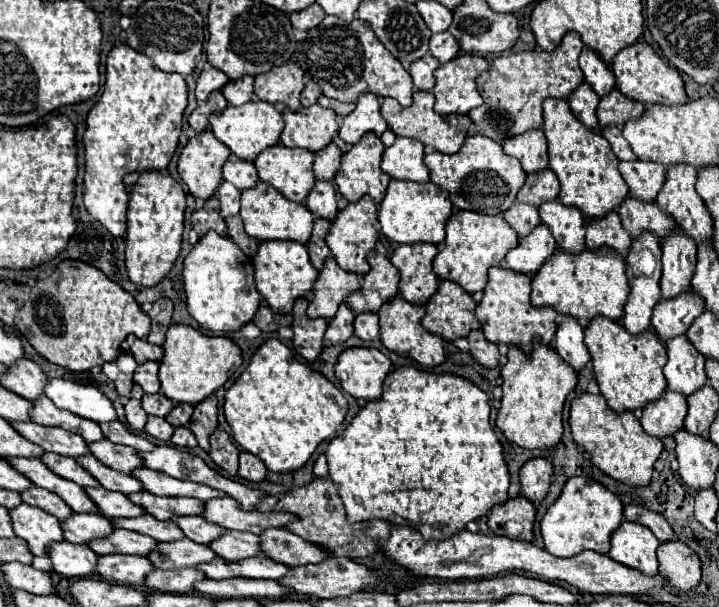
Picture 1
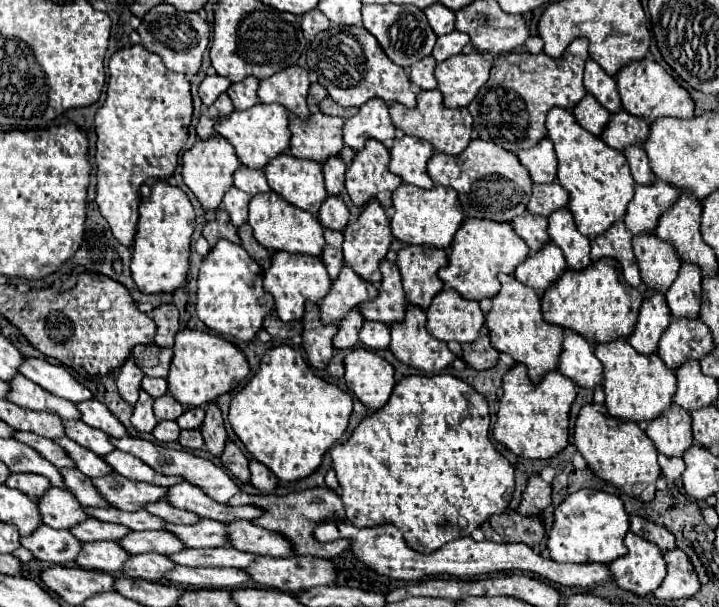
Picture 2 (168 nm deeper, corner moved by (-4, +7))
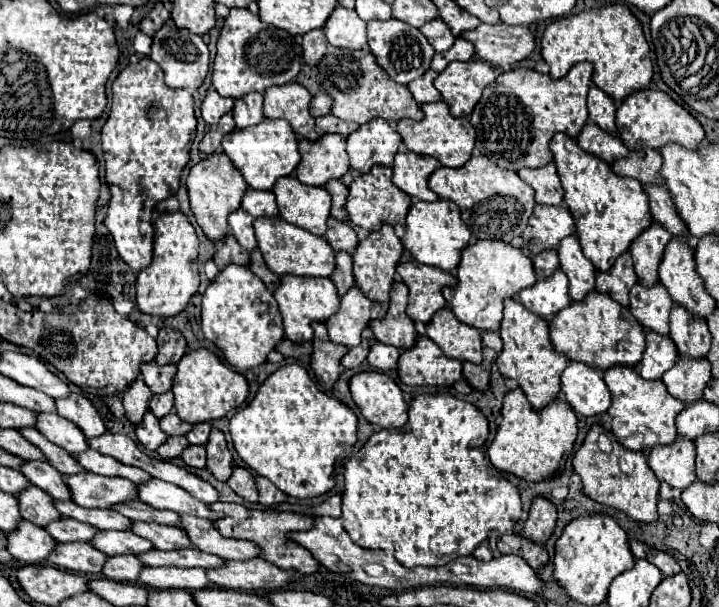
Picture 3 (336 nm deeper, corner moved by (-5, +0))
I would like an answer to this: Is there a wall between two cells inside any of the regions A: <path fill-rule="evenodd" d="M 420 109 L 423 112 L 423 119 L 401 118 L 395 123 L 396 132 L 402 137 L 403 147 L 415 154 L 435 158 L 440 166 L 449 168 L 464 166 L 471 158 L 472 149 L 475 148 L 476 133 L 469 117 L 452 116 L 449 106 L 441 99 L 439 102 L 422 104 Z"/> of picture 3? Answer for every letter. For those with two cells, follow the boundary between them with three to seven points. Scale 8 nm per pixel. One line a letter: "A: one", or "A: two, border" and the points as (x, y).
A: one

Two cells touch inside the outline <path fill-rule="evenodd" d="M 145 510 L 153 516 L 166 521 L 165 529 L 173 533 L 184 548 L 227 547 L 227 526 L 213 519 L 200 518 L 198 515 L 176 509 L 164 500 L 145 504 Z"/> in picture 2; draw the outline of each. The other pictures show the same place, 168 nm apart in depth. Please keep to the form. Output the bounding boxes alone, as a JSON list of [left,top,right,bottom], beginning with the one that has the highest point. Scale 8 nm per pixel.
[[144,500,200,525],[165,518,227,548]]

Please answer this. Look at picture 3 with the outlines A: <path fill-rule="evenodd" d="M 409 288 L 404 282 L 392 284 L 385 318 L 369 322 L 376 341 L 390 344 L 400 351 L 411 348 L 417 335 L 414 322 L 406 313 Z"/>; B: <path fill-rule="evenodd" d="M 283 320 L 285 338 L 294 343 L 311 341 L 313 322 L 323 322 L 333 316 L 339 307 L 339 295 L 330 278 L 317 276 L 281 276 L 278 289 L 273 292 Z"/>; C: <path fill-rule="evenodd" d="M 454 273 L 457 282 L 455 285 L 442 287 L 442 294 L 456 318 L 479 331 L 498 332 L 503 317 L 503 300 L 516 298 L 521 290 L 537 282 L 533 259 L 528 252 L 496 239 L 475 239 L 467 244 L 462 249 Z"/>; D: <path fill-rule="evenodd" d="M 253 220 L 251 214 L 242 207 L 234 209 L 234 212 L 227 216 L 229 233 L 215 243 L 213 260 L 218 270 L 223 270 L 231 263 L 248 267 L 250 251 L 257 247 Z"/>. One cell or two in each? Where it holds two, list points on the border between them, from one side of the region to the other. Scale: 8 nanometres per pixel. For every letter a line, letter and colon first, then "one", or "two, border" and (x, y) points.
A: one
B: one
C: one
D: two, border (230, 232), (239, 243), (249, 251)

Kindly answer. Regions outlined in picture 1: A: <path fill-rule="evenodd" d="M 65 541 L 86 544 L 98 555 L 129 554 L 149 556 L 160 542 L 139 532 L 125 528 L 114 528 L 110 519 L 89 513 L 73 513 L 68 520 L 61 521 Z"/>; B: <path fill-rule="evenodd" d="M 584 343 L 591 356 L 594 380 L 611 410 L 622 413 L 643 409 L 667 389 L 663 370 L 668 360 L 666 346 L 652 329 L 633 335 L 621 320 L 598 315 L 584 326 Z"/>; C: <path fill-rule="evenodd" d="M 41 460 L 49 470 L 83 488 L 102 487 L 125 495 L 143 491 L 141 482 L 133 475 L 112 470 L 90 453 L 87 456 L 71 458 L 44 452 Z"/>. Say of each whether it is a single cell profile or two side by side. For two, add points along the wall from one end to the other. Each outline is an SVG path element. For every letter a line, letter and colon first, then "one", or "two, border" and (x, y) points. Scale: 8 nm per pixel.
A: two, border (116, 528), (109, 535), (99, 539), (92, 539), (88, 544)
B: one
C: two, border (76, 458), (76, 461), (101, 486)

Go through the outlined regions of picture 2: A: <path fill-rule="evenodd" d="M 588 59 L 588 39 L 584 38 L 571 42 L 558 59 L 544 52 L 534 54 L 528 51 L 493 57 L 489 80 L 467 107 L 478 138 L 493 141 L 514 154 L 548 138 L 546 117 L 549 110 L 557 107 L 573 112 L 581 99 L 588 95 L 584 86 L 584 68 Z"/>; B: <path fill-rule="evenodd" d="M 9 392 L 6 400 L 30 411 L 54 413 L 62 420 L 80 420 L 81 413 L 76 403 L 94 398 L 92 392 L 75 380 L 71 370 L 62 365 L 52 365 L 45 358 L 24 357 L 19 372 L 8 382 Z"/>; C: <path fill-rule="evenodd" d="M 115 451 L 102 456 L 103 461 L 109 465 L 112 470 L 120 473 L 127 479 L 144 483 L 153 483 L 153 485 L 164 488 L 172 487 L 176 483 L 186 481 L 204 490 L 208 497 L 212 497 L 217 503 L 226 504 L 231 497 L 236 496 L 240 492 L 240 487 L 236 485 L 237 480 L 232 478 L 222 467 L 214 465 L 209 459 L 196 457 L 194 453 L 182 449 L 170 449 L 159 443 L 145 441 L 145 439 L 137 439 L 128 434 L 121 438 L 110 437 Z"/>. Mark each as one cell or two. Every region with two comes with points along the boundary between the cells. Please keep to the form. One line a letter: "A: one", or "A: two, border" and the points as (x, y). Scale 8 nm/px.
A: one
B: two, border (18, 372), (33, 380), (53, 395), (72, 401), (75, 404)
C: two, border (116, 449), (123, 450), (140, 458), (160, 474), (177, 475), (183, 480)

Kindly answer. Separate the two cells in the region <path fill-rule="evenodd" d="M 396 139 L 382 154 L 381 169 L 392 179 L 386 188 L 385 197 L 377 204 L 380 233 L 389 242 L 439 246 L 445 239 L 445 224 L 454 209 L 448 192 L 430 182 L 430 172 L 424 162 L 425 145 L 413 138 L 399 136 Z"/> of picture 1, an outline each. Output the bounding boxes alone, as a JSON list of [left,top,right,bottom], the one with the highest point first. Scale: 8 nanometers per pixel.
[[381,138,430,183],[377,179,454,246]]

